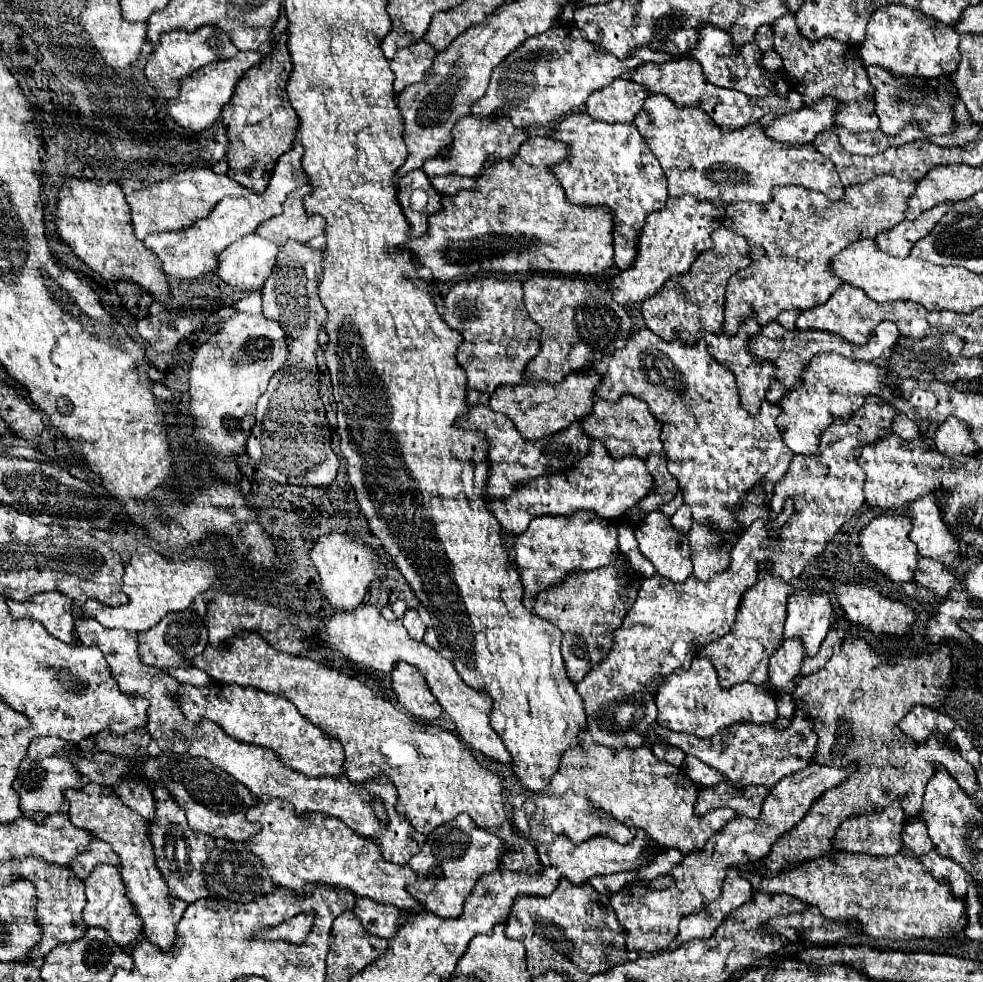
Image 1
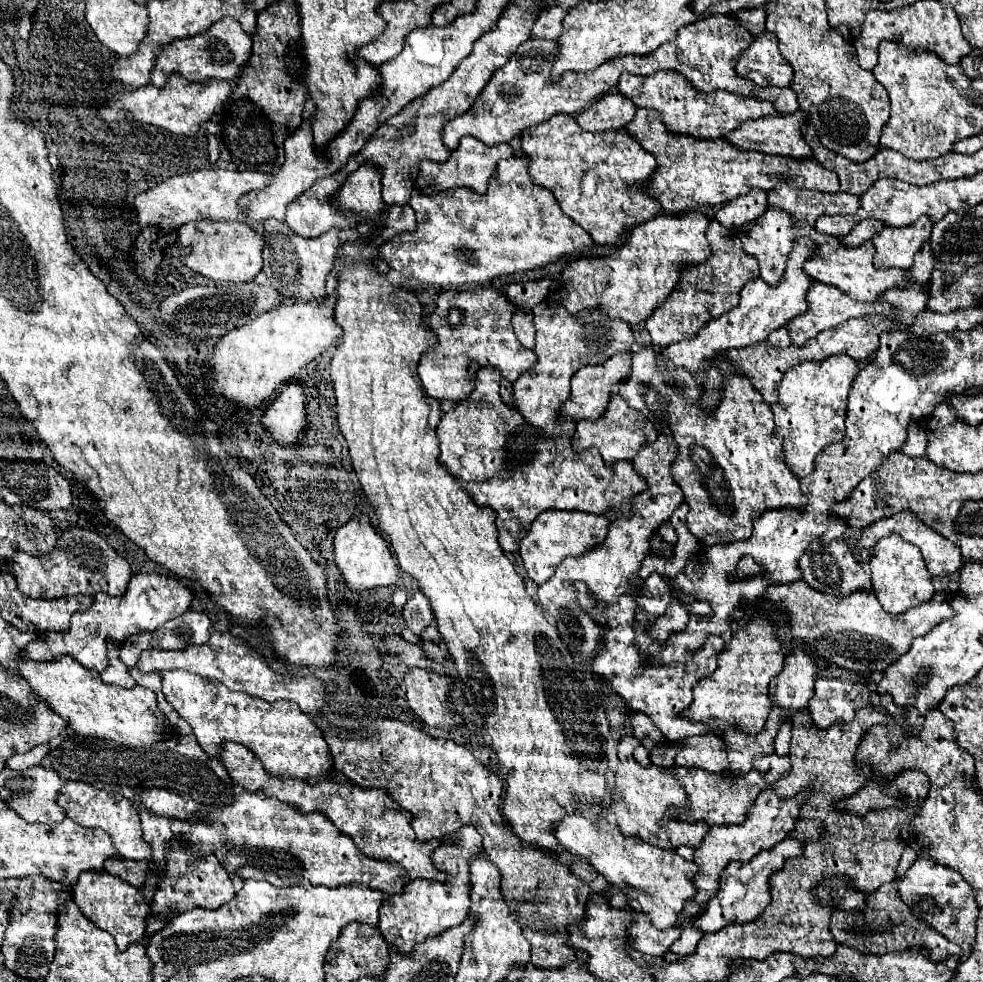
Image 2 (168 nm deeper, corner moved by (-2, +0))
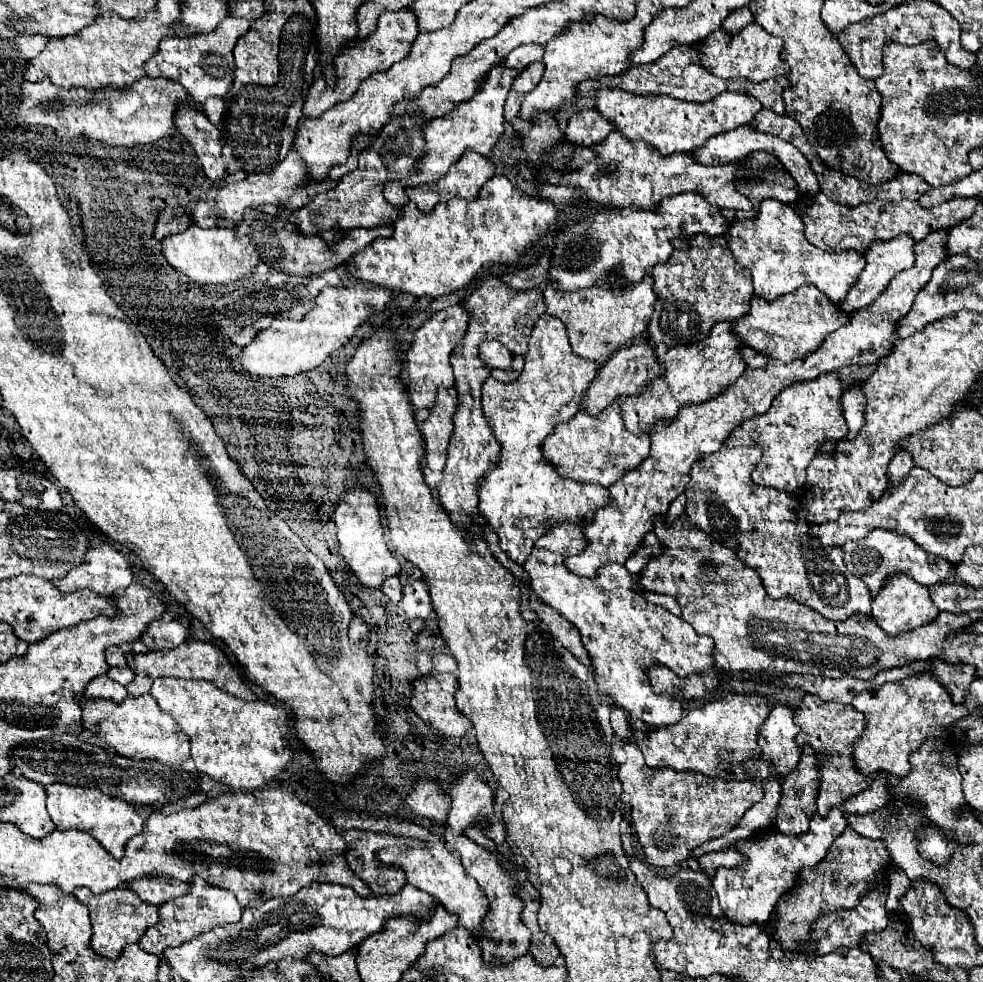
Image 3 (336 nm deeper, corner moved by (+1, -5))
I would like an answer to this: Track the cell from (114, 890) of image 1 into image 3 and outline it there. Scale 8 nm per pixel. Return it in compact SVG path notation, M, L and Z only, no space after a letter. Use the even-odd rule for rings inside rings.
M78 888L74 890L74 896L78 898L78 902L88 906L90 920L92 920L90 944L98 954L106 958L118 958L126 944L134 944L140 940L146 926L154 926L158 922L158 908L142 902L132 890L126 890L126 888L114 888L106 894L90 894L90 890Z

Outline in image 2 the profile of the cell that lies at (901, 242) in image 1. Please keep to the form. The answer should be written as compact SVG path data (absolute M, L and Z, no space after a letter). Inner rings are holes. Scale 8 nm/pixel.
M919 217L913 225L907 225L905 229L889 229L883 227L875 237L875 257L873 265L877 269L909 269L913 265L915 253L921 249L921 245L929 239L931 225L927 217Z

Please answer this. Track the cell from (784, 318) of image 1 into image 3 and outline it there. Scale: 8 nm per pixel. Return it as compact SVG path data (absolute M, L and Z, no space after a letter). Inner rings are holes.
M748 346L742 348L742 358L744 358L744 362L746 362L750 368L762 368L762 366L766 366L768 360L770 360L770 356L764 356L764 354L748 348Z

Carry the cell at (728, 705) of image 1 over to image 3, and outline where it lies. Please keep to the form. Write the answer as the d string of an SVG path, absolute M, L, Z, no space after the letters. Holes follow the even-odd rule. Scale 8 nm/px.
M534 550L530 558L524 562L524 570L530 576L530 588L532 592L546 602L548 606L556 608L566 620L570 620L582 634L582 644L588 650L590 662L592 662L592 676L596 682L596 688L610 698L616 706L624 708L632 716L640 718L648 726L666 726L680 722L684 716L684 700L682 700L682 688L678 694L654 694L648 676L644 670L662 664L668 666L678 678L688 678L690 674L704 674L714 668L714 642L708 636L700 636L694 632L694 628L680 616L670 614L666 608L648 604L642 594L634 592L632 588L632 574L622 564L606 564L598 570L598 578L578 578L564 566L564 556L556 556L552 552L540 552Z

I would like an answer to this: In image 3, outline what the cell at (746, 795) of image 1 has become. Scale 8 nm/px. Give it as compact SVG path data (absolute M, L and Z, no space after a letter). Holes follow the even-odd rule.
M628 742L624 746L626 762L620 764L618 776L630 798L632 822L646 860L652 866L668 868L688 858L690 850L706 840L728 834L744 816L744 812L762 800L762 788L752 780L718 782L718 778L702 778L702 774L686 774L676 770L650 770L642 758L642 750Z

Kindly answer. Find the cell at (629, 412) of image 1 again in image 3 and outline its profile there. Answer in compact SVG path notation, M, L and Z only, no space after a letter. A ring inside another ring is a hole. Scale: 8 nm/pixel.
M604 410L598 418L578 412L572 420L558 424L556 432L544 440L542 450L544 456L556 466L558 474L608 488L618 482L622 474L646 460L650 454L650 438L646 432L630 434L622 416L612 410Z

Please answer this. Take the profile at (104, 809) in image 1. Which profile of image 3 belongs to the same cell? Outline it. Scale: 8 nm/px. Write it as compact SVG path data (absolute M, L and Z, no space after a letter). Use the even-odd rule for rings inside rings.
M50 784L50 786L46 786L46 794L48 794L48 800L46 800L48 814L58 830L76 828L76 830L88 832L102 846L106 846L106 850L116 858L124 856L126 840L140 834L142 826L146 824L144 818L134 810L134 806L130 806L128 802L122 802L120 798L106 796L100 790L66 786L66 784Z

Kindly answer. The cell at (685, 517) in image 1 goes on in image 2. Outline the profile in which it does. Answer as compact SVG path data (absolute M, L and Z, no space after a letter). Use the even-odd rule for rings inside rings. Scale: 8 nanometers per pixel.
M669 521L657 527L657 535L659 535L665 543L669 543L671 547L677 543L677 533L675 533L675 529L671 527L671 523L669 523Z

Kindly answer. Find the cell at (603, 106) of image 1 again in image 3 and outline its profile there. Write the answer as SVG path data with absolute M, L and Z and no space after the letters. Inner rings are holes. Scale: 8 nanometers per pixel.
M588 108L588 110L580 110L570 116L565 136L570 142L594 146L594 144L602 142L612 130L614 130L614 126L610 126L610 122L606 122L606 118L602 118L602 114L598 114L598 110Z

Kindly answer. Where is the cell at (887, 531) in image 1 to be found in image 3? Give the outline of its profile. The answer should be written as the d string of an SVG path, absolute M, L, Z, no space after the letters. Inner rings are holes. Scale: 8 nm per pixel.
M896 574L894 578L888 578L872 602L872 616L892 636L904 630L918 628L926 622L932 622L938 616L938 612L940 610L934 606L928 588L922 586L920 582L914 582L914 578L906 578L904 574Z

